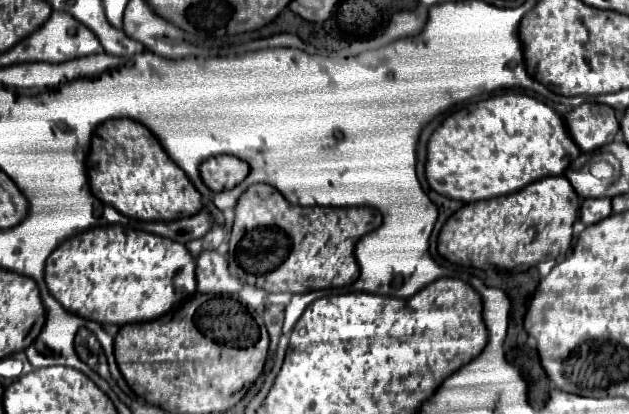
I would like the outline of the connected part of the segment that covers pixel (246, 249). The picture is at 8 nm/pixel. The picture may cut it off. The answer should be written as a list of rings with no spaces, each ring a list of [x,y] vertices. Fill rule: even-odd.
[[[269,184],[249,186],[237,202],[235,222],[229,238],[229,270],[243,284],[259,286],[267,292],[301,294],[323,288],[349,286],[359,278],[359,266],[355,260],[355,244],[361,236],[377,230],[381,224],[381,212],[369,206],[355,208],[299,208],[285,200],[285,196]]]

